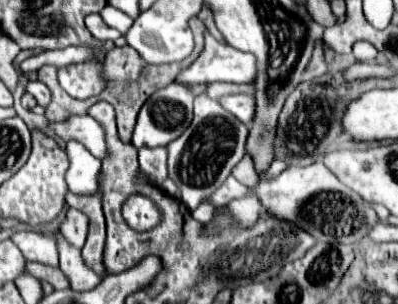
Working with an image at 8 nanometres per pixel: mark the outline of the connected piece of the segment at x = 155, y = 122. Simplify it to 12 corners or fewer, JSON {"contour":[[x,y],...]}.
{"contour":[[171,83],[139,111],[133,145],[165,147],[193,119],[193,95]]}

